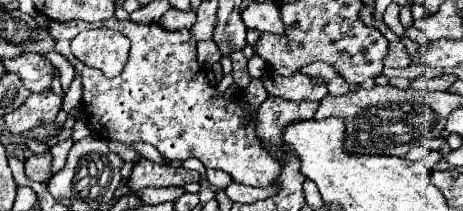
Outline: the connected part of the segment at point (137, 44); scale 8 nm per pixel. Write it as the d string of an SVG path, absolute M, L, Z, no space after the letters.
M117 17L101 25L123 33L131 41L129 63L115 79L107 79L103 73L97 73L97 69L81 65L69 49L71 39L91 29L91 25L85 25L85 21L53 21L49 25L57 53L61 53L75 67L75 75L81 77L83 111L93 133L129 147L137 141L151 143L171 161L197 157L207 169L221 169L229 173L235 183L251 187L267 187L279 177L279 161L263 149L255 131L257 109L251 111L237 89L219 93L209 83L205 69L197 63L197 41L189 29L167 31L157 23L137 25L133 21L119 21Z

